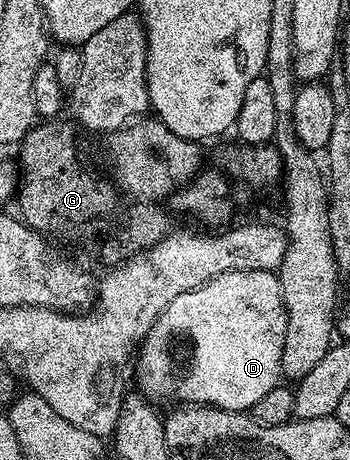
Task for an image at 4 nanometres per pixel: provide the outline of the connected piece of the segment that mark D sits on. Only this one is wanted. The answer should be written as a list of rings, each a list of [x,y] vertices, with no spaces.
[[[246,270],[245,272],[227,272],[221,276],[216,276],[210,283],[204,284],[201,288],[196,288],[192,292],[186,294],[178,294],[178,298],[174,298],[174,302],[170,302],[170,306],[162,313],[160,317],[154,322],[154,326],[150,326],[150,330],[145,334],[142,343],[138,348],[138,356],[140,352],[140,388],[139,391],[143,393],[149,401],[157,402],[156,400],[176,400],[172,402],[179,402],[181,405],[187,406],[190,404],[203,404],[210,408],[221,408],[222,410],[230,410],[231,412],[248,412],[258,402],[258,398],[263,398],[266,394],[270,394],[270,390],[274,390],[282,380],[282,373],[280,367],[282,366],[282,348],[284,346],[284,335],[286,334],[286,322],[288,321],[288,311],[284,308],[282,302],[282,286],[280,285],[280,277],[276,272],[263,272],[262,270]]]

